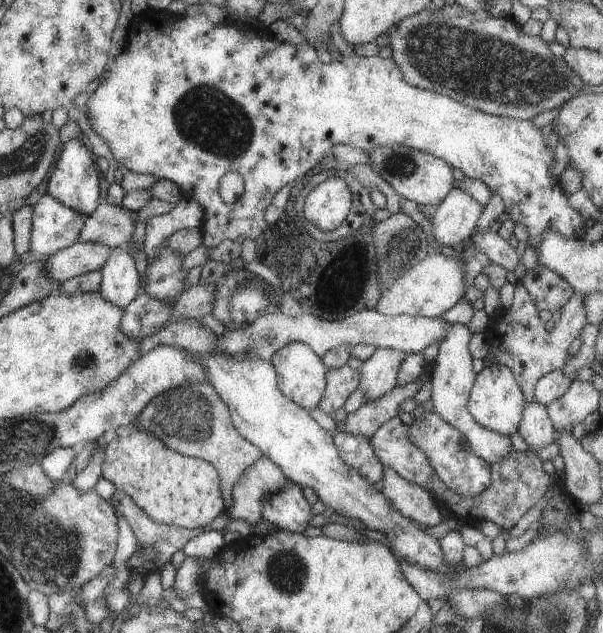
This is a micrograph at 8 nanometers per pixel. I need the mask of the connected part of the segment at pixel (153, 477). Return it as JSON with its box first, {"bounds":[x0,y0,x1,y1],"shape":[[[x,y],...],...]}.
{"bounds":[101,424,226,529],"shape":[[[137,424],[122,426],[110,435],[104,450],[101,476],[111,481],[116,490],[131,495],[156,523],[196,529],[214,522],[226,501],[222,499],[218,469],[207,461],[172,450],[162,439],[150,435],[150,431],[140,431],[140,427],[134,425]]]}

